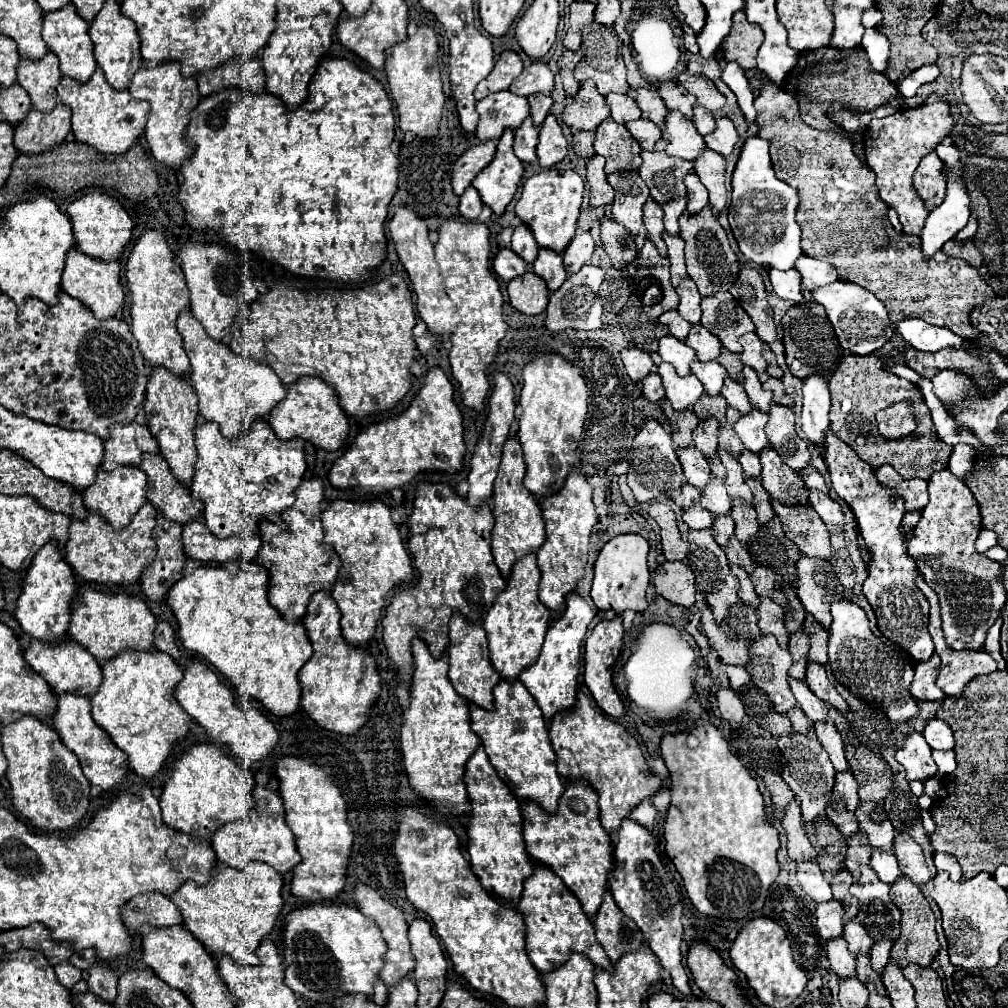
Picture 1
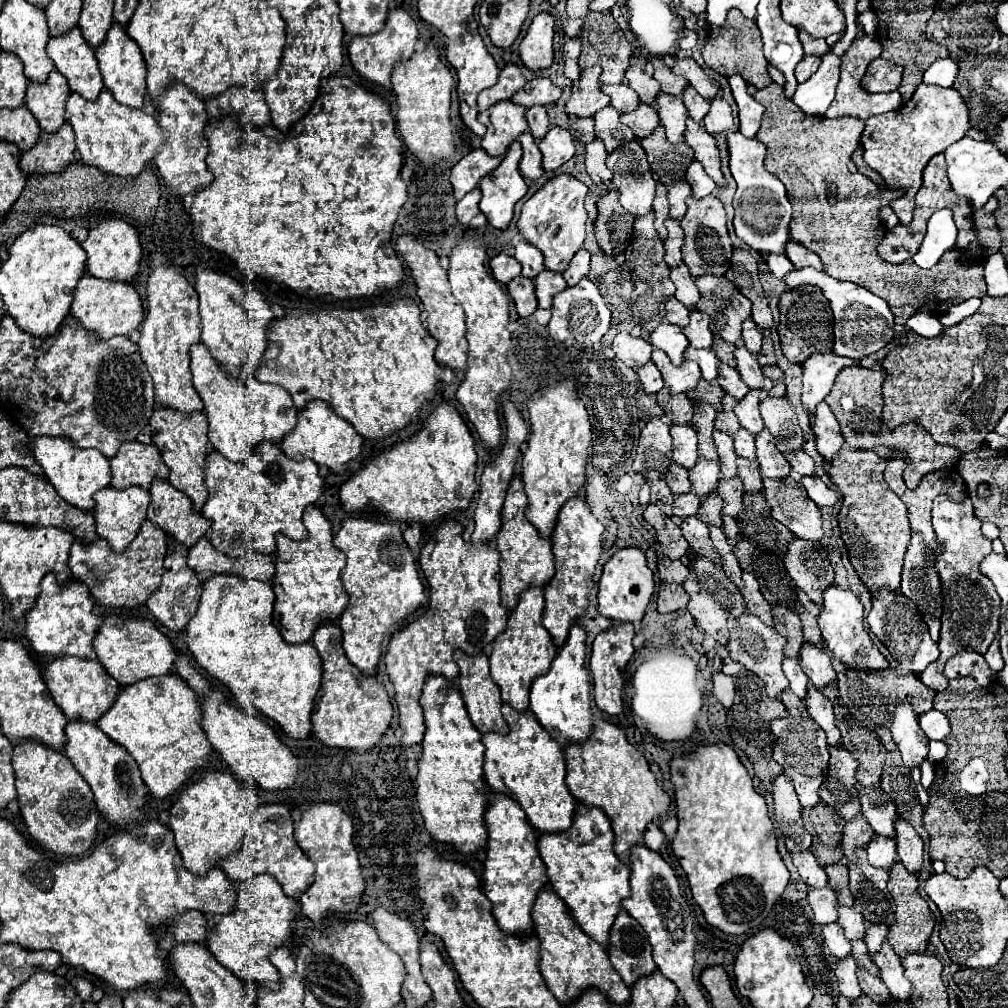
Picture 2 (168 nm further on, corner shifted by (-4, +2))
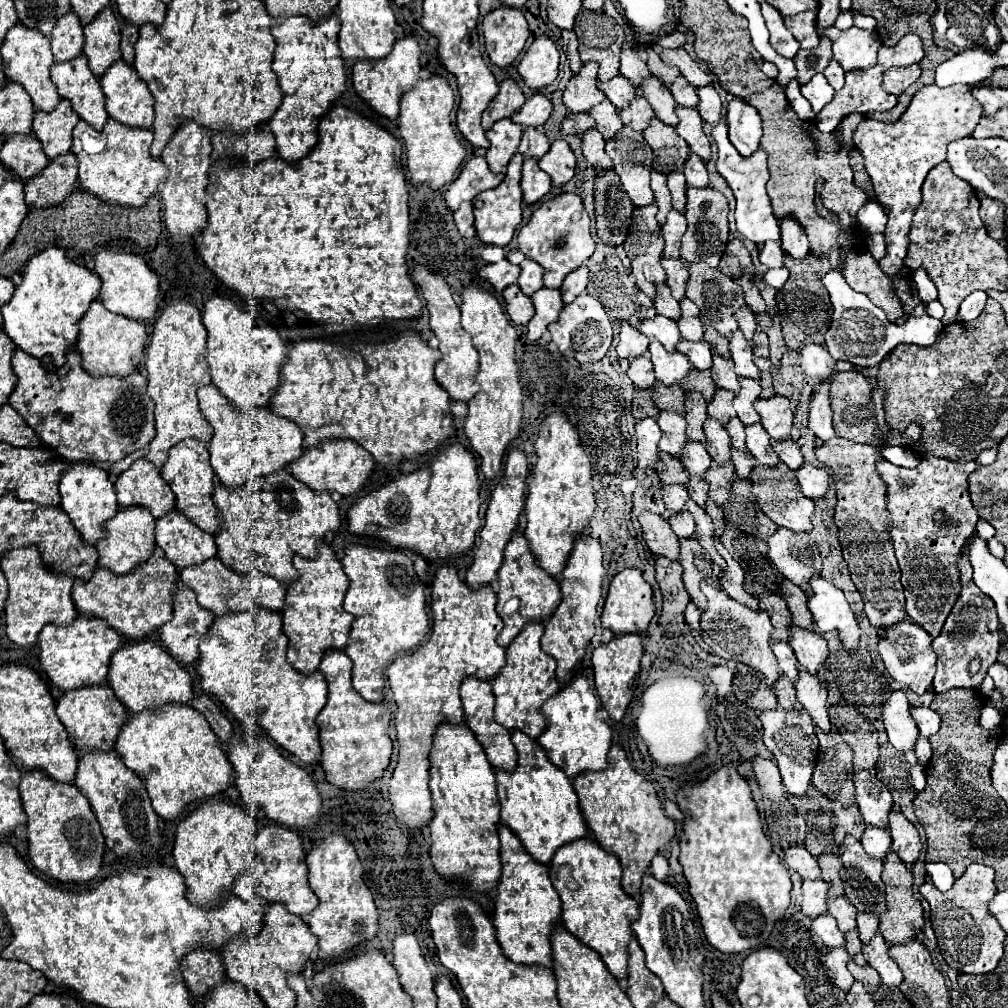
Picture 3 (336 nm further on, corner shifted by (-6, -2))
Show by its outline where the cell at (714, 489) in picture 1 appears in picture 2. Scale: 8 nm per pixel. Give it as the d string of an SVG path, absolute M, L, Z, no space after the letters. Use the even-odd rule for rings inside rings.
M704 456L698 458L698 464L694 468L688 470L690 472L690 482L692 482L692 488L696 490L696 494L700 498L708 496L710 492L716 490L718 486L718 480L722 478L722 472L720 472L720 466L718 462L714 460L708 460Z

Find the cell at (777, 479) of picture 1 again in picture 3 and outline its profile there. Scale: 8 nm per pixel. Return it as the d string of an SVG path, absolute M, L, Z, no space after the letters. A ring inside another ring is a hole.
M762 424L746 426L746 448L756 458L758 464L764 464L764 466L780 464L778 454L772 450L772 438Z

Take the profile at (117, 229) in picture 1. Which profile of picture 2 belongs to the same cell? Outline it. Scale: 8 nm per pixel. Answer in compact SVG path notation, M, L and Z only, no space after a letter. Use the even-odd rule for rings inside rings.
M110 218L110 220L92 220L92 228L88 232L88 238L82 242L82 248L88 254L88 272L96 278L102 280L116 280L116 282L126 282L132 284L136 274L138 274L138 266L142 260L142 248L138 242L138 234L136 230L120 220L120 218Z

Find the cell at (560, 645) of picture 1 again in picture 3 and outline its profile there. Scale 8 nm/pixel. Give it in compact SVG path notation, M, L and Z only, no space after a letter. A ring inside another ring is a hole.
M578 670L554 696L542 704L542 716L546 718L546 728L538 738L552 762L564 770L568 778L578 776L584 770L606 768L606 754L612 744L610 726L598 718L598 698L590 688L588 678Z

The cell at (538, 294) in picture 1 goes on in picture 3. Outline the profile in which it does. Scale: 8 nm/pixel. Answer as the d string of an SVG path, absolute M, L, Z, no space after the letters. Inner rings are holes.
M512 284L504 290L506 300L506 312L510 314L514 324L528 324L534 316L534 304L532 300L518 288L518 284Z

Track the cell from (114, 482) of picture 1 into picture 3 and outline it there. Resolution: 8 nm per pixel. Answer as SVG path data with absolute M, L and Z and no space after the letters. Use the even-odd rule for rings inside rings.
M128 506L120 508L116 516L104 522L104 538L96 542L96 550L100 554L98 566L106 566L116 574L126 574L152 554L154 548L154 516L144 506Z

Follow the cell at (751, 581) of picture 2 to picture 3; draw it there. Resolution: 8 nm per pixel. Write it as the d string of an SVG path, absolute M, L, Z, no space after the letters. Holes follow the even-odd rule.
M716 542L716 548L718 548L720 556L722 556L722 558L726 560L726 564L728 564L728 570L726 570L726 572L722 574L722 578L720 578L722 588L724 588L732 598L736 598L740 604L746 604L748 608L758 610L758 600L744 590L744 570L740 568L740 564L738 564L736 560L732 560L732 556L722 548L720 542Z

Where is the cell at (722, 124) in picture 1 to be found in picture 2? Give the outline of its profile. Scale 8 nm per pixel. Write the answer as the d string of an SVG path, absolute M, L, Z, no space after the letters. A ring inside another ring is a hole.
M718 96L714 100L710 100L710 110L708 110L708 116L704 116L704 126L710 134L720 134L734 126L732 110L726 100L722 100Z

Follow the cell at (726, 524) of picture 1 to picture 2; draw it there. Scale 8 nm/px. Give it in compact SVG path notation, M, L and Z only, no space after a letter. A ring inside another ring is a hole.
M708 496L706 500L700 502L700 508L696 512L696 516L700 520L704 520L706 524L714 524L714 526L720 526L722 528L722 520L720 520L720 512L722 512L722 506L724 502L716 496Z

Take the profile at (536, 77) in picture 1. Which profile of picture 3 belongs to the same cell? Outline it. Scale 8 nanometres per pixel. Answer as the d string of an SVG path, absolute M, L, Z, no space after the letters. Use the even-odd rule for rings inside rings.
M534 92L520 110L512 114L512 122L520 126L542 126L552 112L552 100L540 92Z

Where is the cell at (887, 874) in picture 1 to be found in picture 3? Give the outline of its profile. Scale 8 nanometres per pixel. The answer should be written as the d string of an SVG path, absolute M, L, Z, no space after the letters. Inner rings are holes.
M866 828L864 836L862 836L862 846L872 858L884 860L884 856L892 848L890 832L888 830L880 830L880 828Z

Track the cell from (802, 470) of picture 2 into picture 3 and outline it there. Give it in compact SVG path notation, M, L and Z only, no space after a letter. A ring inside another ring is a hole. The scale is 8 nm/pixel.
M784 440L784 444L776 444L772 442L774 452L780 456L780 460L790 468L790 470L798 470L804 464L804 456L798 448L798 444L794 440Z

